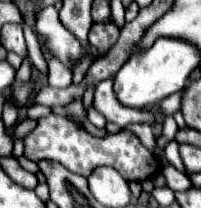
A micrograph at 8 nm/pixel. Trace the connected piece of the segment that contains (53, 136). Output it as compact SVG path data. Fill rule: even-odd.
M49 115L39 119L39 125L24 138L24 156L31 161L41 161L41 159L53 159L63 163L73 173L79 173L87 177L93 167L107 165L113 167L121 173L123 179L127 181L143 181L159 171L157 159L143 147L143 143L131 133L131 131L121 131L115 135L107 137L93 137L85 129L77 129L69 119L59 117L59 115Z

